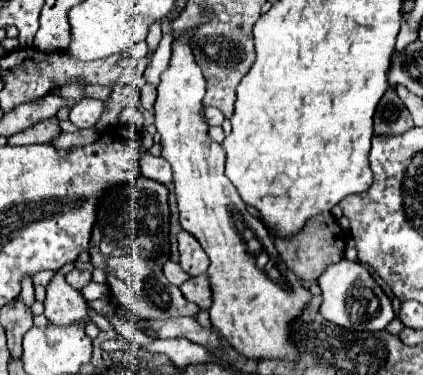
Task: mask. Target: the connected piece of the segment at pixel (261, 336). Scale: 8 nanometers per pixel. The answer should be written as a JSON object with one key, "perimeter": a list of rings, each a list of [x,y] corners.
{"perimeter":[[[182,37],[172,45],[172,59],[168,69],[162,73],[162,81],[158,85],[156,99],[156,129],[160,133],[162,157],[172,165],[174,185],[180,209],[180,225],[192,233],[206,255],[210,257],[210,283],[214,293],[214,303],[210,307],[210,321],[216,331],[220,331],[240,353],[254,359],[296,359],[296,351],[290,345],[288,325],[296,313],[304,309],[310,299],[306,287],[300,285],[298,277],[284,265],[280,259],[268,229],[246,211],[244,201],[236,193],[234,185],[224,175],[226,153],[220,143],[208,139],[208,123],[202,117],[202,97],[206,91],[206,81],[202,77],[200,67],[194,63],[194,55],[188,47],[190,37]]]}

